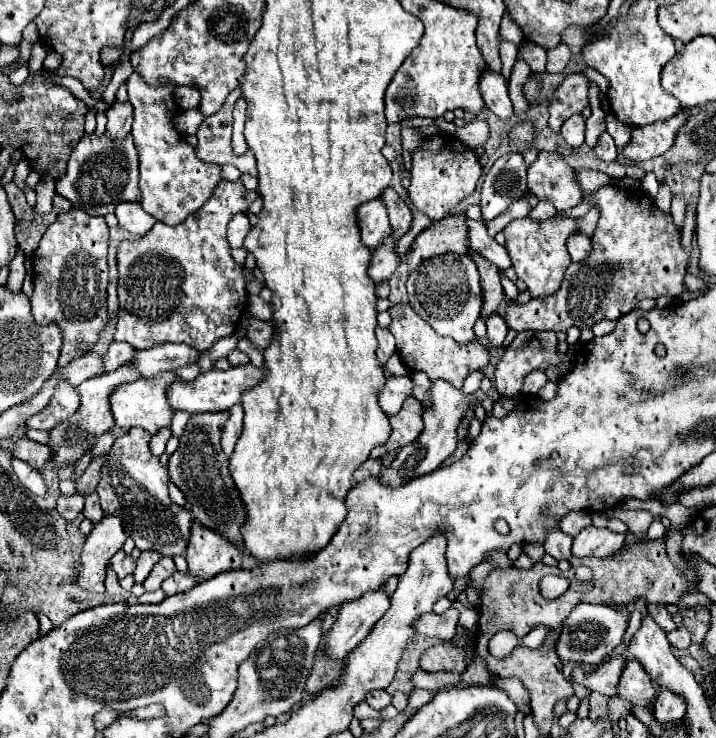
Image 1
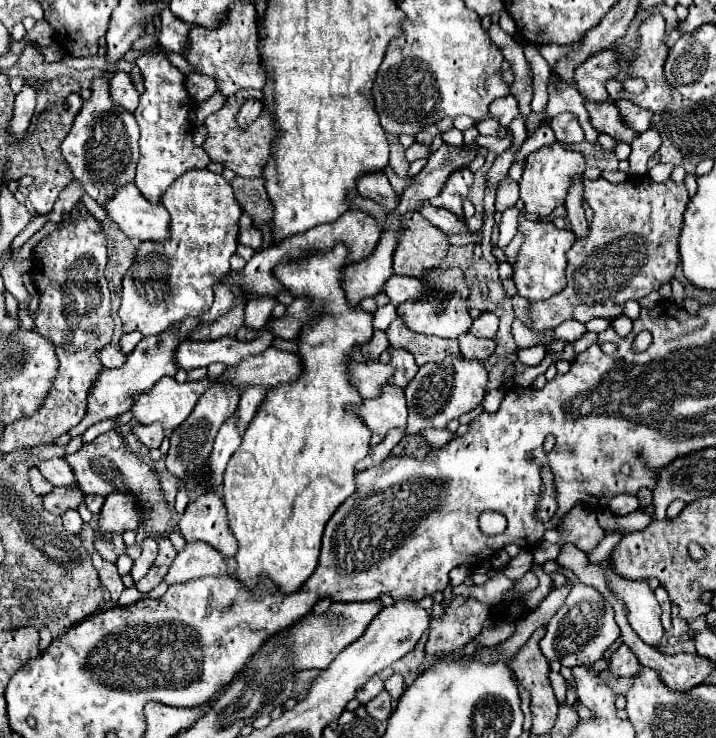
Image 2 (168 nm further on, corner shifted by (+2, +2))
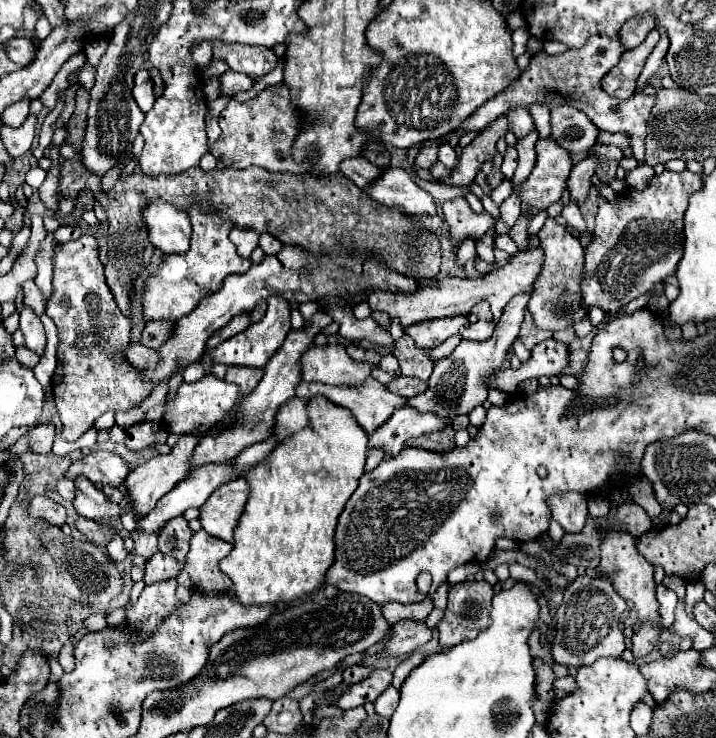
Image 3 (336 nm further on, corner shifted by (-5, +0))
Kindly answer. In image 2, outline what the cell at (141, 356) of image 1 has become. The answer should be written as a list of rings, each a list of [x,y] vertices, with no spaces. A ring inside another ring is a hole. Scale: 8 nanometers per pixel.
[[[265,328],[259,330],[257,340],[253,342],[239,342],[237,338],[219,338],[215,342],[191,342],[185,340],[175,350],[175,364],[183,370],[191,370],[197,366],[207,368],[213,362],[223,362],[227,368],[235,366],[247,356],[259,354],[271,346],[273,334]]]

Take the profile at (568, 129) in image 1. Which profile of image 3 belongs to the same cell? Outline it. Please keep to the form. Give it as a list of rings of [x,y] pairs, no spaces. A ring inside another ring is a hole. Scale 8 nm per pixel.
[[[572,106],[552,108],[550,126],[552,126],[552,138],[570,154],[590,152],[600,132],[586,114],[574,110]]]

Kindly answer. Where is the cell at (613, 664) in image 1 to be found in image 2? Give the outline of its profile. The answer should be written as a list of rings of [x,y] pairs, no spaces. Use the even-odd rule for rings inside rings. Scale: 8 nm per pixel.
[[[621,644],[609,658],[609,672],[615,678],[631,678],[637,674],[637,670],[639,670],[637,658],[625,644]]]

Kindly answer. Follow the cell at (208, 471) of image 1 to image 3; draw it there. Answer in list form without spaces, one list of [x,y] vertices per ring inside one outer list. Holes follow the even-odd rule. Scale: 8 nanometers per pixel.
[[[228,366],[224,380],[238,384],[240,392],[246,396],[258,386],[258,382],[262,380],[262,374],[264,370],[250,370],[248,366]]]

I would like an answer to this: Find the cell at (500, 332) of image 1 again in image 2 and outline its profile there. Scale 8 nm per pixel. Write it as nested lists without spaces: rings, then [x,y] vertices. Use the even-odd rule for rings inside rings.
[[[483,312],[477,320],[473,320],[471,334],[477,338],[495,338],[499,328],[499,318],[493,312]]]

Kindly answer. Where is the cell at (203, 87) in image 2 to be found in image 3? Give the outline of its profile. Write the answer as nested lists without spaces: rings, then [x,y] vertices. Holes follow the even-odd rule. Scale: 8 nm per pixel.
[[[224,72],[220,76],[220,82],[222,82],[222,94],[226,96],[234,96],[236,92],[246,92],[254,86],[254,80],[248,76],[248,74],[238,74],[238,72]]]

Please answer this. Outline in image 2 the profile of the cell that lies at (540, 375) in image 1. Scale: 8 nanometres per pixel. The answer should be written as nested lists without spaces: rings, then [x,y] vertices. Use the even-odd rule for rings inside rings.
[[[541,344],[519,350],[519,362],[523,362],[525,366],[537,366],[543,358],[545,358],[545,346],[541,346]]]

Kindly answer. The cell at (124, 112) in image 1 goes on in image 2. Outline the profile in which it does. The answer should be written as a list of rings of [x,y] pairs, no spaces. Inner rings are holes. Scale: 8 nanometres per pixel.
[[[115,72],[111,80],[111,100],[115,100],[115,104],[125,108],[127,112],[135,112],[139,104],[139,94],[133,88],[127,72]]]

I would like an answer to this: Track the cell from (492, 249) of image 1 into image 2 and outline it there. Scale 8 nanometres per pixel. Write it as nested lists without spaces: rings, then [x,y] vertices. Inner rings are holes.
[[[425,202],[419,212],[431,220],[431,224],[435,224],[437,228],[441,228],[445,234],[473,234],[469,232],[467,224],[463,220],[459,220],[453,212],[447,212],[447,210],[439,210],[439,208],[433,208],[429,202]]]

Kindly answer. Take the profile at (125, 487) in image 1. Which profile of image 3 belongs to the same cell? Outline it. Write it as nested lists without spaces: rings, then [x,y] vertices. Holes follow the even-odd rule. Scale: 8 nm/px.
[[[90,452],[82,460],[76,460],[72,464],[64,472],[64,478],[74,480],[78,476],[84,476],[92,484],[102,482],[102,484],[118,488],[118,486],[122,486],[128,470],[130,470],[130,466],[112,452]]]

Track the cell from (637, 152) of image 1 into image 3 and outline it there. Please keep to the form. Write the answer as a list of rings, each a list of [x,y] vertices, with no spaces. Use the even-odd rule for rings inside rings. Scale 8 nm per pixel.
[[[644,164],[644,166],[638,166],[638,168],[634,168],[632,172],[628,172],[626,184],[628,184],[628,188],[644,190],[644,188],[648,186],[650,178],[654,178],[654,170],[652,170],[648,164]]]

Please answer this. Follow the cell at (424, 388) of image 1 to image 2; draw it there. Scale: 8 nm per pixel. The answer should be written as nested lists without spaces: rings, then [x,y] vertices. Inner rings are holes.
[[[391,348],[391,366],[395,368],[395,374],[391,376],[389,384],[395,384],[399,388],[407,388],[407,384],[415,378],[419,366],[415,364],[415,358],[407,350],[395,350]]]

